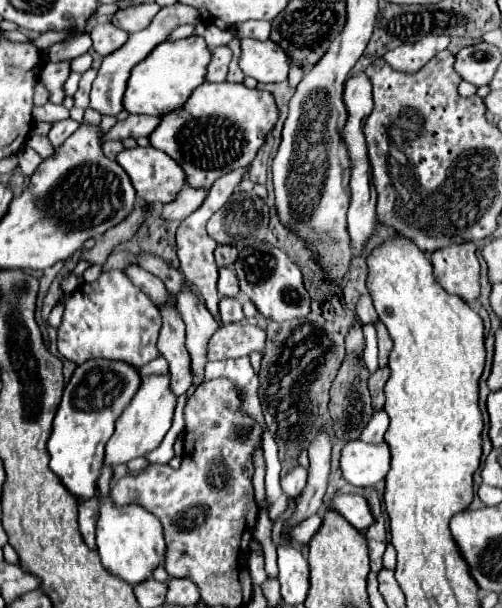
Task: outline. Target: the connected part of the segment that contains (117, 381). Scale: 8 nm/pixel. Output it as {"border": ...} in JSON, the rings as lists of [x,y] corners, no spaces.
{"border":[[[86,361],[76,367],[68,381],[58,413],[54,417],[54,431],[48,441],[50,469],[62,479],[70,493],[78,499],[88,499],[96,493],[96,481],[104,465],[104,447],[114,433],[114,423],[128,407],[140,387],[140,371],[126,361]]]}

